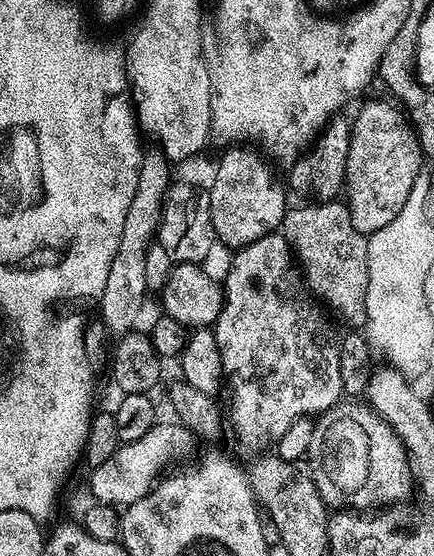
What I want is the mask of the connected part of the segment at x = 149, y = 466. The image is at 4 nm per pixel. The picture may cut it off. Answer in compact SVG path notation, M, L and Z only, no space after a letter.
M158 423L139 437L139 441L122 443L115 454L103 461L103 465L92 468L89 475L89 491L96 502L105 503L108 507L124 509L135 501L139 501L149 492L150 487L162 478L165 466L172 459L181 459L195 444L195 437L180 423L171 424Z

